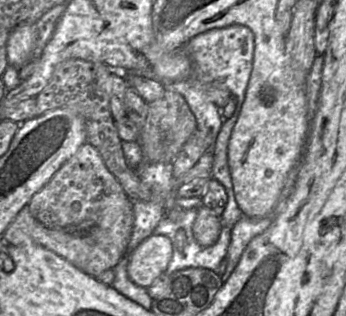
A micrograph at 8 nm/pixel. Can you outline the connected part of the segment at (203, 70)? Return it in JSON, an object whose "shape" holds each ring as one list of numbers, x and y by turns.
{"shape":[[239,24,214,28,189,40,184,49,192,61,191,75,185,80,162,83,165,88,172,88,184,97,195,116,197,128,208,136,213,152,216,137,225,120,220,108,209,100,208,86,212,83,224,84,231,97,236,99,236,104,243,104,253,64,254,34,248,27]]}

